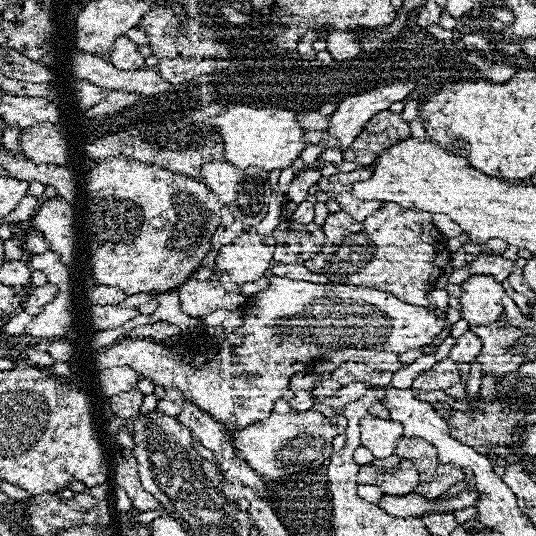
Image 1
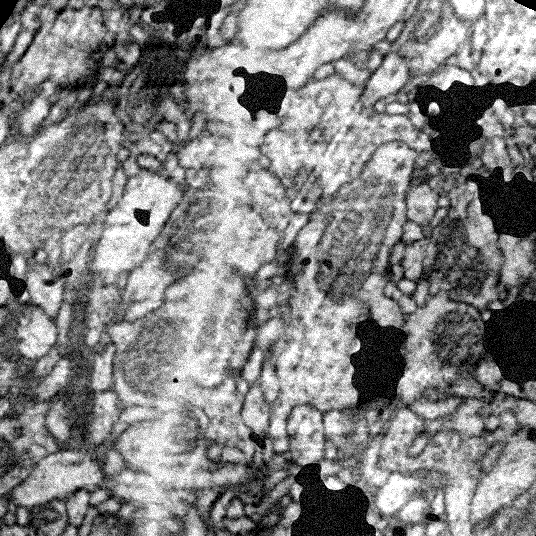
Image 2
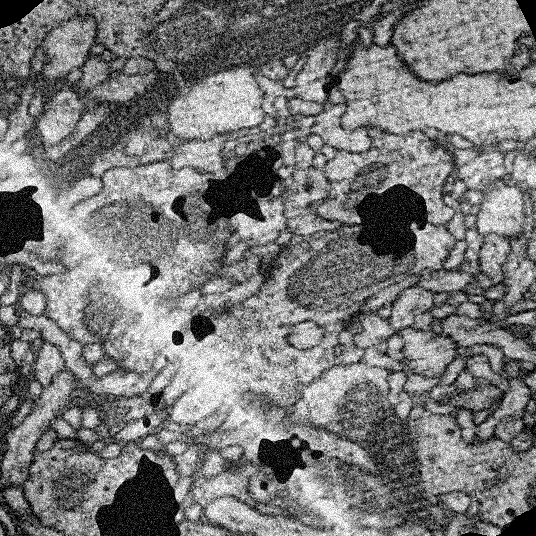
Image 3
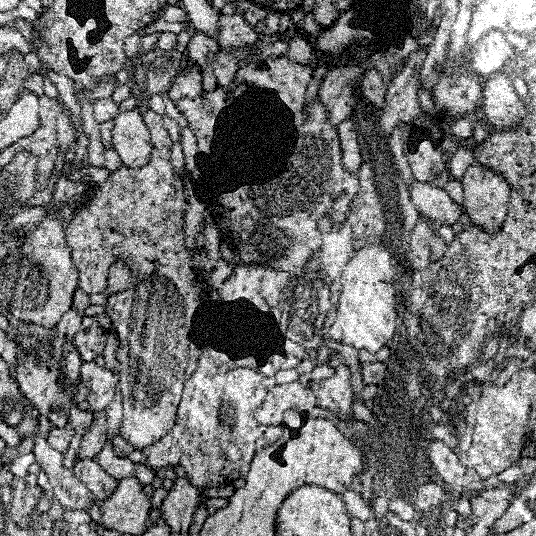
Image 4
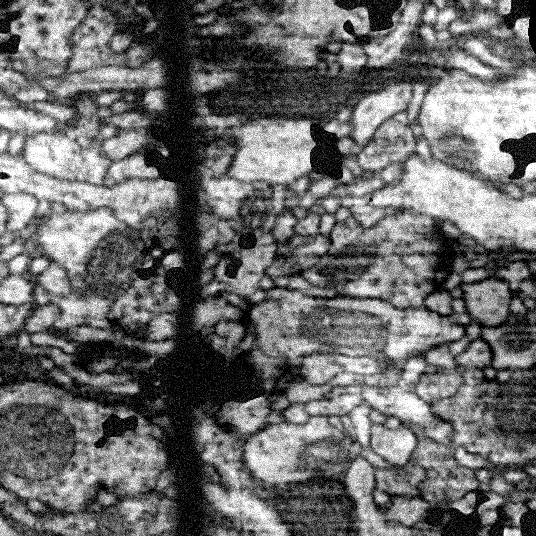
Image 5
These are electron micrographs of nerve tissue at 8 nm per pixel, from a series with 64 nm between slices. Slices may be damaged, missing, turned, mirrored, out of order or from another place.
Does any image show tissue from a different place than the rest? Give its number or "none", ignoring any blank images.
none

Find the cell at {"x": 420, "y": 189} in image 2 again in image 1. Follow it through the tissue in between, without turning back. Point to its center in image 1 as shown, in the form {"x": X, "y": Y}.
{"x": 349, "y": 393}

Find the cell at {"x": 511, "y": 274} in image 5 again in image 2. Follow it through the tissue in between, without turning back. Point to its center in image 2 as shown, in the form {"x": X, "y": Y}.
{"x": 392, "y": 76}

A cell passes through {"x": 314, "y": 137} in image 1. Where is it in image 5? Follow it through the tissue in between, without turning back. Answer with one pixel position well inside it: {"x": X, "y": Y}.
{"x": 344, "y": 145}

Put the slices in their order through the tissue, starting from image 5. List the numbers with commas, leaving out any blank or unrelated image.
5, 1, 3, 4, 2

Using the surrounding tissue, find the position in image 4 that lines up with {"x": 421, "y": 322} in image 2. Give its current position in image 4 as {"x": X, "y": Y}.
{"x": 62, "y": 282}

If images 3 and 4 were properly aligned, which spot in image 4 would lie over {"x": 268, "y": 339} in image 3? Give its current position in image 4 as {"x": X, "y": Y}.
{"x": 132, "y": 241}

